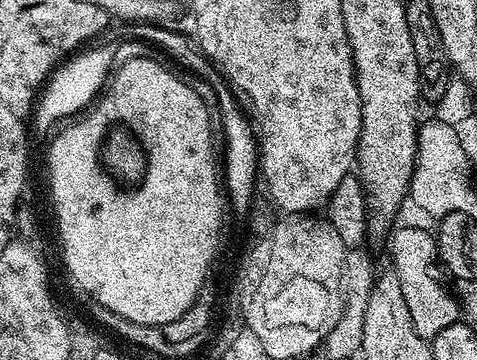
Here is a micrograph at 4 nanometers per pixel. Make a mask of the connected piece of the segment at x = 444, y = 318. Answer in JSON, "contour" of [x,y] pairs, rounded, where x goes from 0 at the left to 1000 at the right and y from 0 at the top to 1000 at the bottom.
{"contour":[[[845,625],[832,636],[816,658],[816,672],[820,669],[816,736],[828,750],[832,786],[841,786],[841,819],[849,828],[849,853],[857,853],[857,875],[866,875],[866,919],[874,919],[883,942],[901,950],[916,931],[925,931],[933,908],[964,889],[962,847],[954,839],[952,819],[912,772],[916,683],[910,656],[901,644],[876,636],[870,625]]]}

